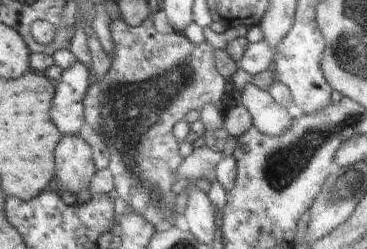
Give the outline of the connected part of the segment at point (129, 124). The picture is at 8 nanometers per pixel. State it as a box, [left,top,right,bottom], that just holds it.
[86,18,233,230]

